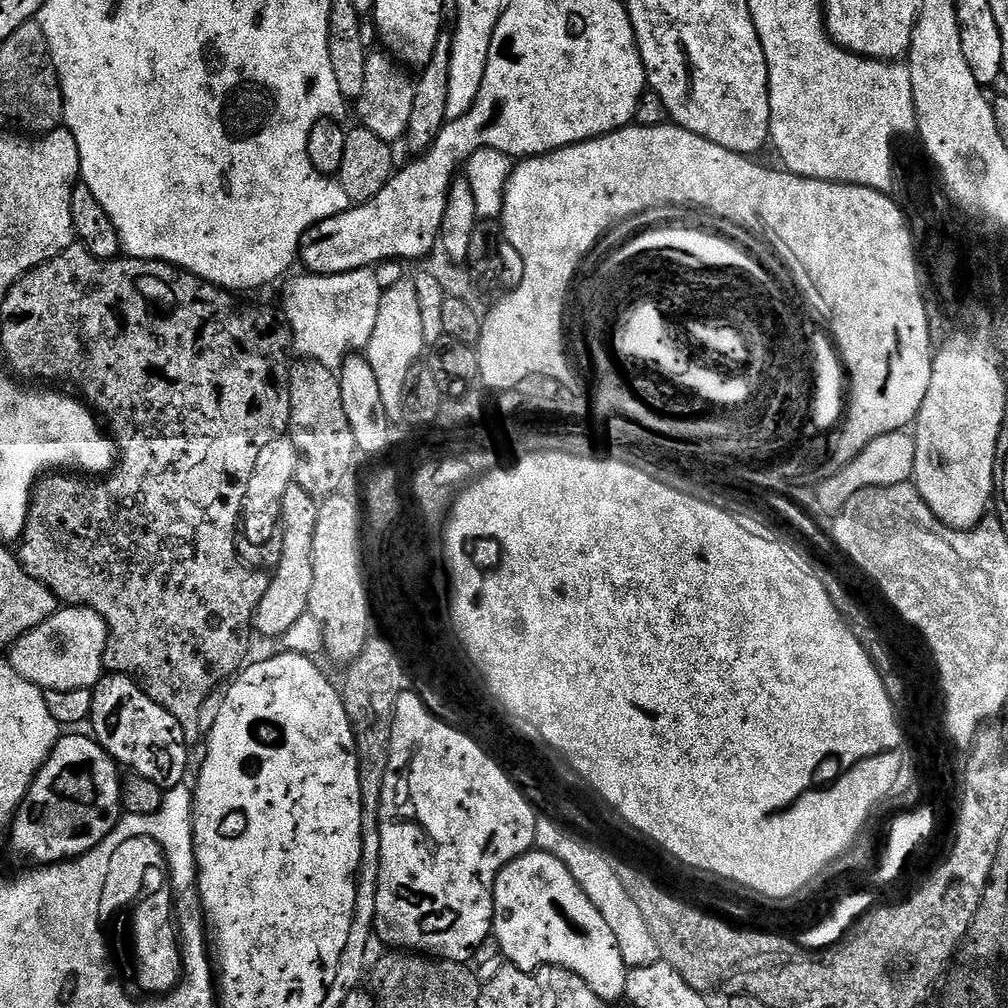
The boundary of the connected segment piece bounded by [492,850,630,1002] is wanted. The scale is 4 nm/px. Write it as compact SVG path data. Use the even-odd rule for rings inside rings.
M533 850L518 857L517 860L510 861L497 874L494 886L492 935L498 940L501 957L509 965L521 968L523 972L535 972L536 969L545 966L565 968L585 980L590 990L598 994L598 998L609 1002L625 999L630 969L622 958L622 950L614 938L613 931L566 865L550 853Z

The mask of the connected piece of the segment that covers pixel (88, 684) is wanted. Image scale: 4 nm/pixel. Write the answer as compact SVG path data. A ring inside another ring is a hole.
M64 606L12 645L10 663L19 676L37 684L46 693L93 689L106 672L104 655L107 645L108 624L103 616L93 608Z

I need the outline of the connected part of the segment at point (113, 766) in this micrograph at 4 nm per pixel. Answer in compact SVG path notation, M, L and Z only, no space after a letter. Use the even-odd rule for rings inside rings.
M80 734L79 736L61 735L57 744L53 748L53 752L49 754L48 760L37 770L37 774L33 779L32 785L28 788L20 808L17 809L15 816L12 818L10 825L10 841L12 840L12 852L20 860L25 860L28 866L47 866L50 864L62 864L65 860L75 860L77 856L84 856L90 850L94 850L99 844L105 843L108 835L116 828L116 824L122 818L122 772L115 760L105 752L102 745L96 743L95 739L88 744L92 738L88 734Z

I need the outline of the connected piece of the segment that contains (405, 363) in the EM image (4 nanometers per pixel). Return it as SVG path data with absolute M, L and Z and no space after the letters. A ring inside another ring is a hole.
M409 278L400 280L391 287L389 285L382 293L378 319L366 349L366 357L378 380L383 405L392 424L398 424L398 421L401 423L405 419L405 395L414 370L414 365L411 365L421 356L426 343L415 281Z

